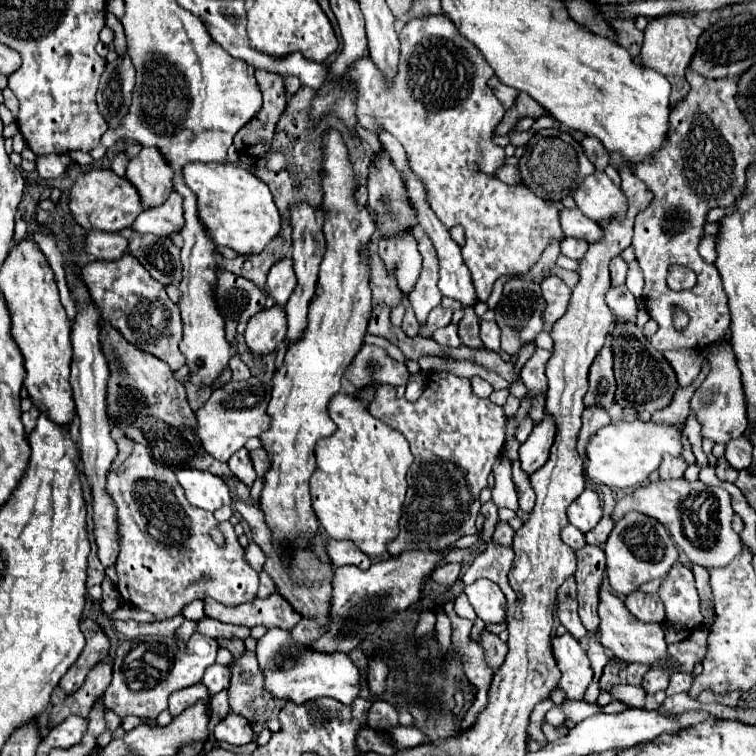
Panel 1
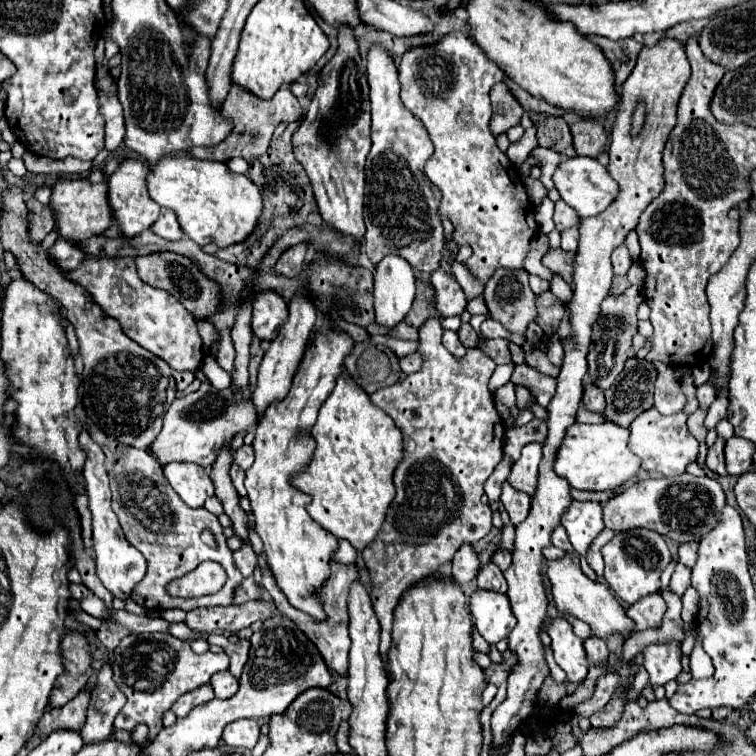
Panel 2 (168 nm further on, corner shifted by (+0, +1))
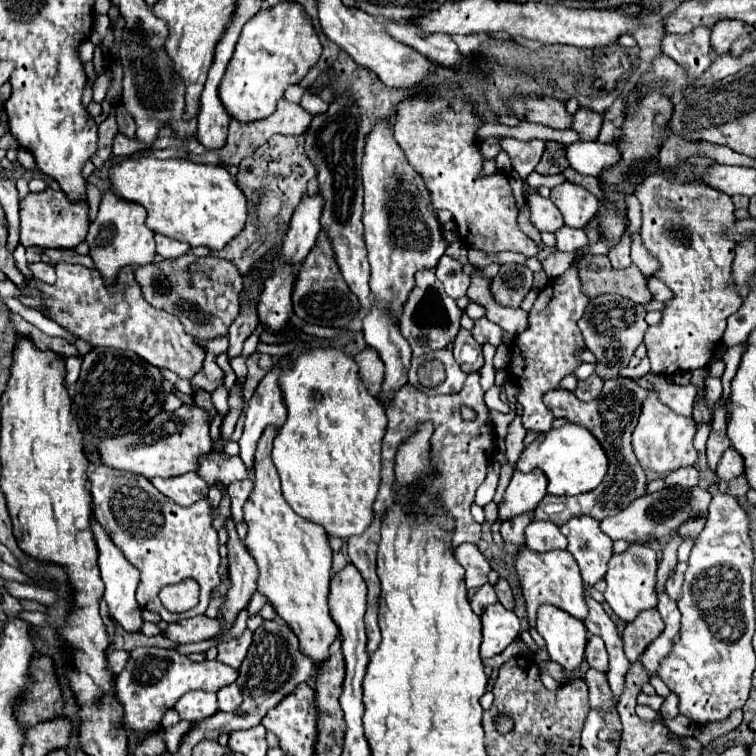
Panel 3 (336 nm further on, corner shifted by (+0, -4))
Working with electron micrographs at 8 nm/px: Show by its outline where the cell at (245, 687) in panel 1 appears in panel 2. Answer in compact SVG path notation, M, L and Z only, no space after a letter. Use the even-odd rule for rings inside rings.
M210 634L210 636L208 636L208 642L210 642L210 644L218 644L218 646L222 646L222 648L226 650L226 654L228 654L228 658L230 658L230 668L228 668L228 670L230 670L236 678L240 678L242 668L244 668L246 660L248 660L250 642L248 642L248 640L240 640L238 644L230 644L230 642L226 640L226 636L216 636L216 634Z

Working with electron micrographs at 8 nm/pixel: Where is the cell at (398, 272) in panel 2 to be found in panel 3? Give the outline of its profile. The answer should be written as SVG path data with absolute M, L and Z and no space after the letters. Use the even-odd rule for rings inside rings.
M376 305L366 315L362 331L364 331L366 343L372 349L376 349L376 353L386 365L380 397L386 403L390 403L394 397L394 391L406 385L406 373L410 367L410 359L412 359L410 345L400 335L400 327L394 325L394 319L382 315L382 311L378 311Z

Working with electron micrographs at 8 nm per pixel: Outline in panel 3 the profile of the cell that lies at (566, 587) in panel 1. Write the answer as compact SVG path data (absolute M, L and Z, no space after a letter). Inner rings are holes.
M594 635L588 637L588 645L586 645L586 661L592 669L606 673L608 667L608 655L606 655L606 647L602 643L602 639L596 639Z

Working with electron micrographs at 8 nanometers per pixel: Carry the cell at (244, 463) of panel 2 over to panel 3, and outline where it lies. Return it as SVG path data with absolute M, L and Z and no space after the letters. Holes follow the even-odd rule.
M210 451L208 455L202 455L202 467L198 467L196 473L202 475L206 483L220 483L224 487L248 477L248 469L240 457L230 457L220 451Z

